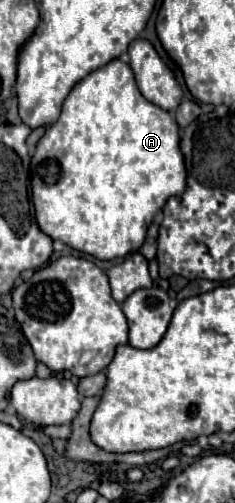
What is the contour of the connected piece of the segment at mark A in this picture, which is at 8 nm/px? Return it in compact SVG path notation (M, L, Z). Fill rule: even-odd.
M113 60L107 66L101 66L99 70L91 72L89 76L85 76L81 82L77 82L73 86L73 90L69 92L69 96L63 102L63 112L59 116L59 120L45 132L45 136L41 138L41 142L37 144L37 150L31 158L31 192L33 192L33 206L35 206L35 218L39 228L51 238L51 240L61 240L63 244L71 246L73 250L81 252L81 254L91 254L99 260L113 260L113 258L123 258L131 252L137 252L147 236L147 228L153 222L153 216L163 208L163 204L171 198L171 196L179 196L185 190L185 164L183 164L183 154L179 150L179 126L173 118L171 112L161 110L159 106L147 102L143 98L143 94L139 92L133 72L129 68L127 62L123 60Z

